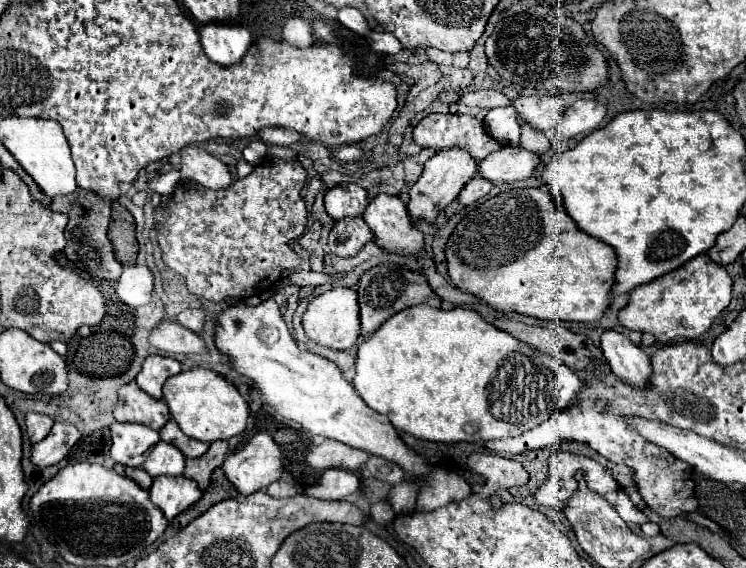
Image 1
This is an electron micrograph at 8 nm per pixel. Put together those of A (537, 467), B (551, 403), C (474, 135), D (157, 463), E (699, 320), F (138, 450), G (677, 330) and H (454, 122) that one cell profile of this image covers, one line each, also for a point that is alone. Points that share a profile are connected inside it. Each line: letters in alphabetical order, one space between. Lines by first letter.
A
B
C H
D
E G
F

